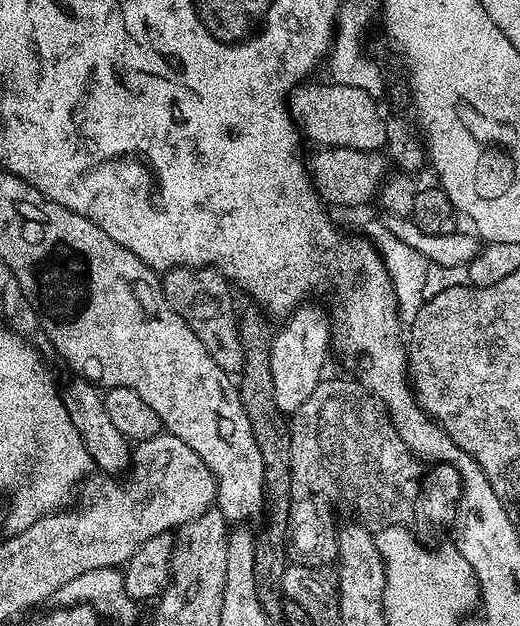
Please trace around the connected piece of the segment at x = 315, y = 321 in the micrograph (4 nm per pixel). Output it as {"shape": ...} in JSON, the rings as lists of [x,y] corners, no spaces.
{"shape":[[[301,305],[292,312],[291,315],[287,316],[284,328],[280,332],[276,331],[275,334],[271,336],[271,347],[270,351],[270,374],[273,377],[274,383],[274,402],[277,405],[280,412],[291,413],[296,411],[302,405],[302,401],[306,401],[306,397],[310,397],[310,393],[314,393],[314,389],[319,385],[322,376],[325,374],[324,362],[328,359],[328,347],[330,351],[330,344],[332,343],[332,324],[330,322],[330,315],[323,311],[320,307],[308,307],[309,305]]]}

